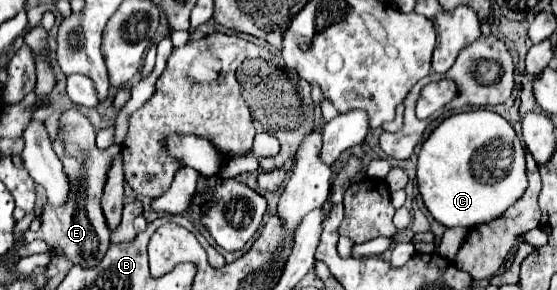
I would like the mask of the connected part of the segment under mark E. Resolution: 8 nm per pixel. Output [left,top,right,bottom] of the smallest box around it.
[22,110,119,266]

